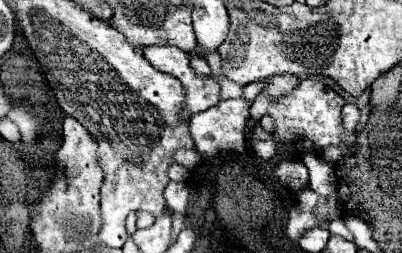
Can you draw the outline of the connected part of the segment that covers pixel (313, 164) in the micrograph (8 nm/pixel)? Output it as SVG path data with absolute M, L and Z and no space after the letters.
M312 153L300 155L300 159L306 165L309 172L309 184L318 195L328 195L328 191L336 185L334 167L318 161L318 157Z

